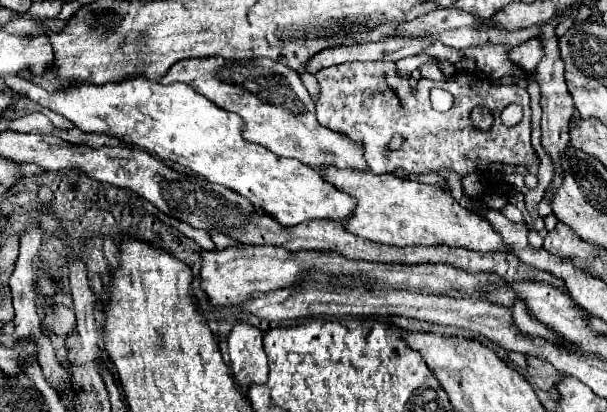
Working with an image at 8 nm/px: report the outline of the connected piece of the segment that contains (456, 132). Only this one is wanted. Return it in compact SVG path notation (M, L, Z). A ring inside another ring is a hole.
M374 61L374 63L346 63L346 65L334 65L328 69L322 69L316 73L318 85L320 85L320 93L316 99L316 115L318 121L330 129L342 131L344 135L350 135L350 139L358 139L364 143L364 151L366 151L366 161L370 163L370 171L372 173L390 173L390 171L404 171L410 175L416 173L434 173L442 167L458 171L462 177L466 177L468 173L477 172L481 175L486 174L486 169L491 163L511 164L518 166L524 164L528 167L530 173L538 173L540 160L532 145L530 145L530 95L524 87L518 85L498 85L494 87L490 83L490 79L478 79L478 75L474 73L456 73L446 81L430 81L430 79L420 79L418 81L418 89L412 91L408 81L402 79L396 73L396 65L394 63L384 63L384 61ZM432 87L440 87L446 89L448 93L452 93L454 97L454 105L446 111L434 111L430 105L430 89ZM510 103L518 103L524 109L524 117L516 127L506 127L502 125L500 113L506 105ZM476 107L488 107L494 115L494 125L490 131L476 131L470 125L470 111ZM402 133L406 137L404 145L398 151L390 151L390 139L392 135Z

